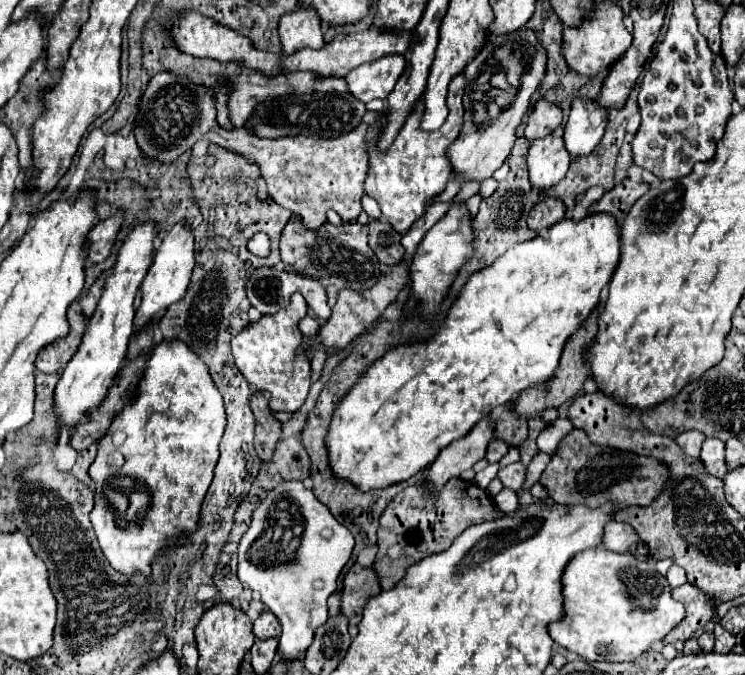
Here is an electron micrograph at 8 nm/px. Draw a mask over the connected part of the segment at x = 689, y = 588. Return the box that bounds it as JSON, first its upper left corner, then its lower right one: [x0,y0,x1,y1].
[662,583,716,643]

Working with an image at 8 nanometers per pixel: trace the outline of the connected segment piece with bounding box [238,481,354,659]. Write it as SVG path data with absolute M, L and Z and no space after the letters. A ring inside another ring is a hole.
M302 481L280 483L254 509L250 527L238 543L238 579L246 587L256 591L266 609L270 609L278 617L282 625L278 649L284 659L300 657L300 653L310 647L310 641L314 639L314 629L328 619L326 599L336 591L338 575L348 563L352 549L354 549L352 533L332 517L332 513L314 497L312 489L308 489ZM282 499L290 503L288 509L278 507L278 501Z

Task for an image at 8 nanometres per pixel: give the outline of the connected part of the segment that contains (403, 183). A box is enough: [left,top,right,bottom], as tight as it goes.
[364,73,466,235]

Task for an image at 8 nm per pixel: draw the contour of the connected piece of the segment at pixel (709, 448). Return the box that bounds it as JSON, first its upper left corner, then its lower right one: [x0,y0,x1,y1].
[700,439,728,479]

